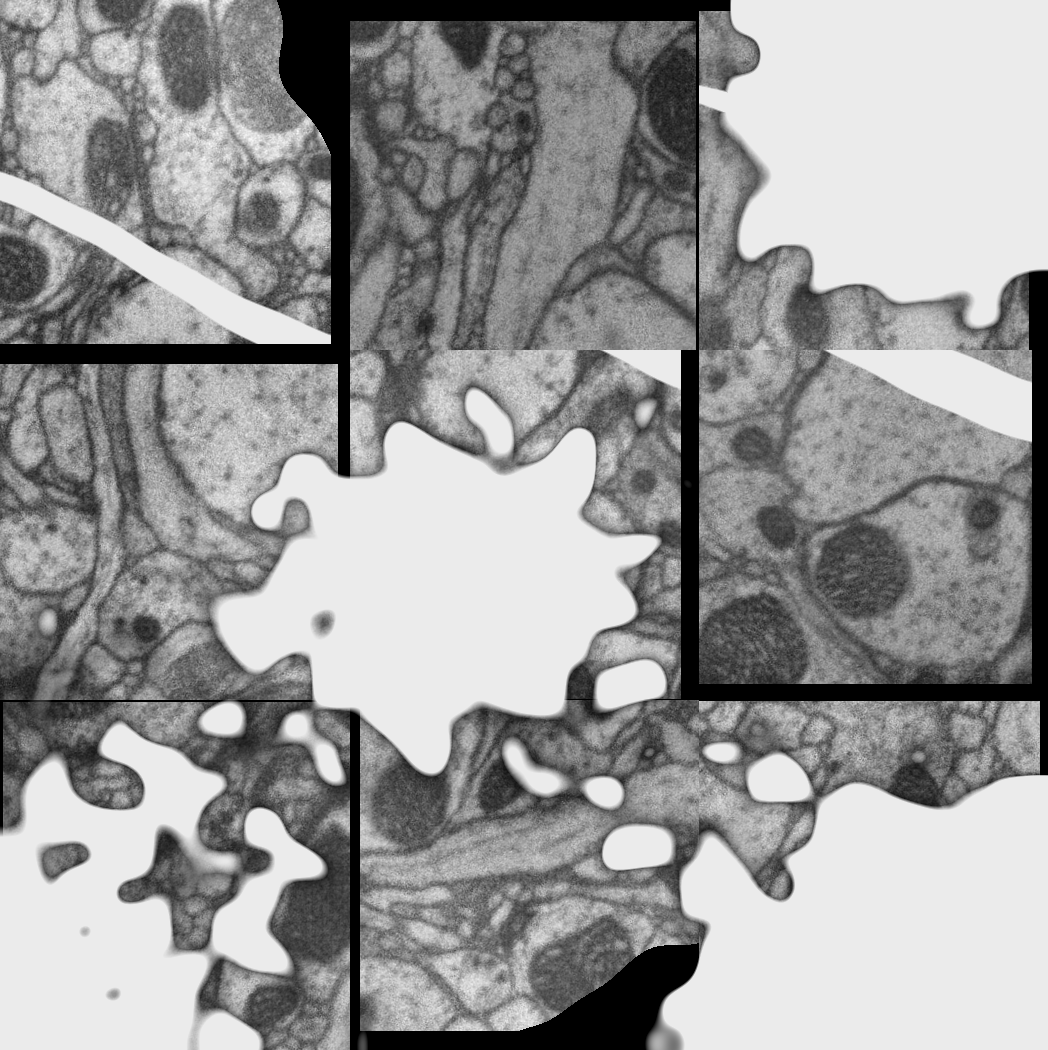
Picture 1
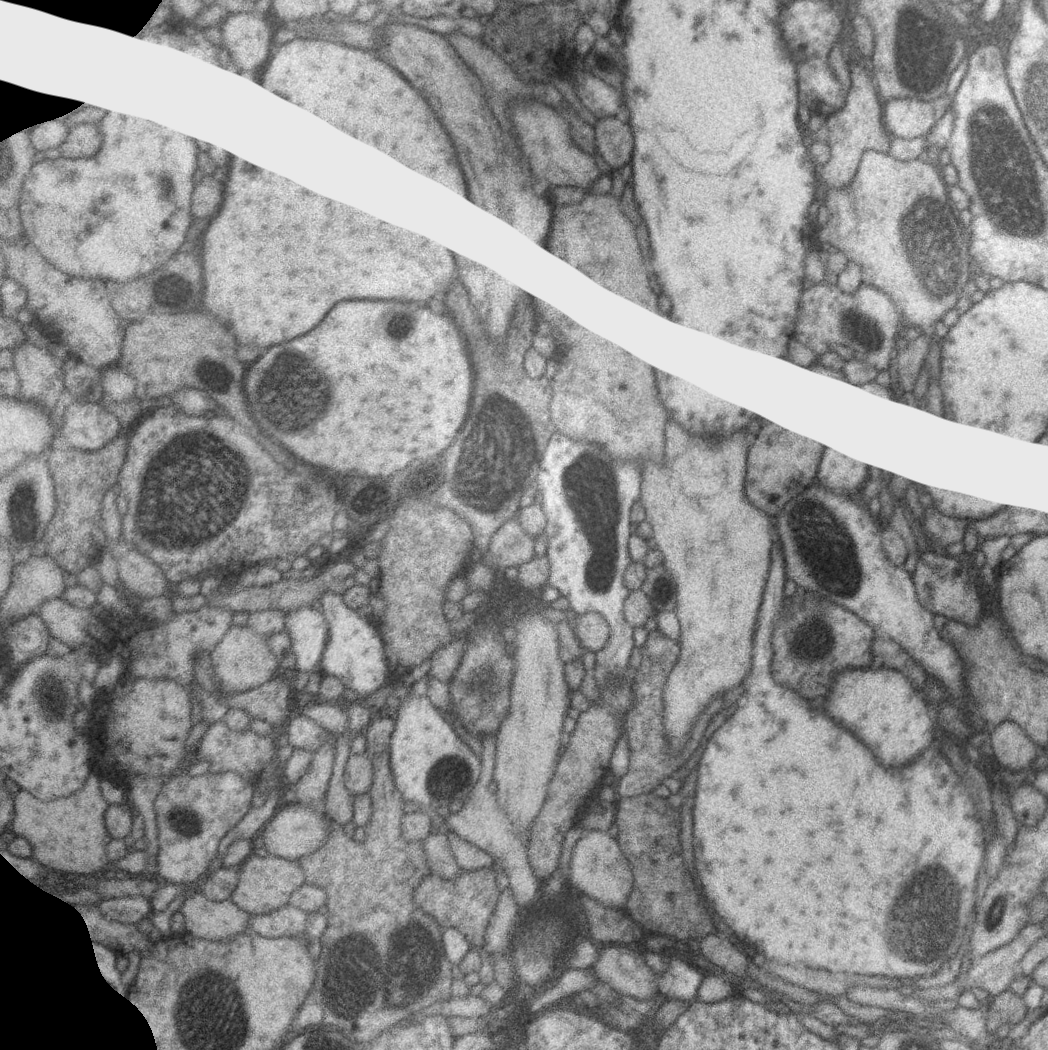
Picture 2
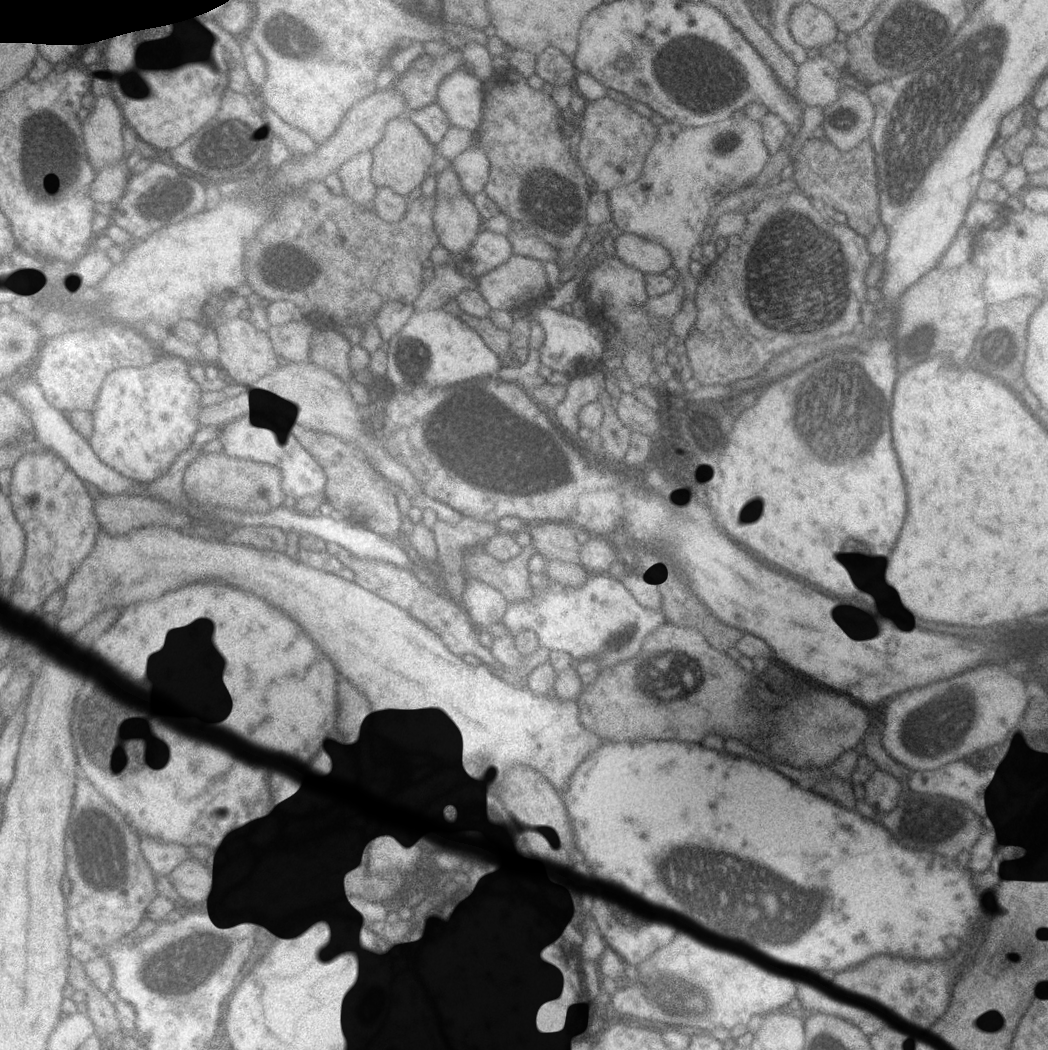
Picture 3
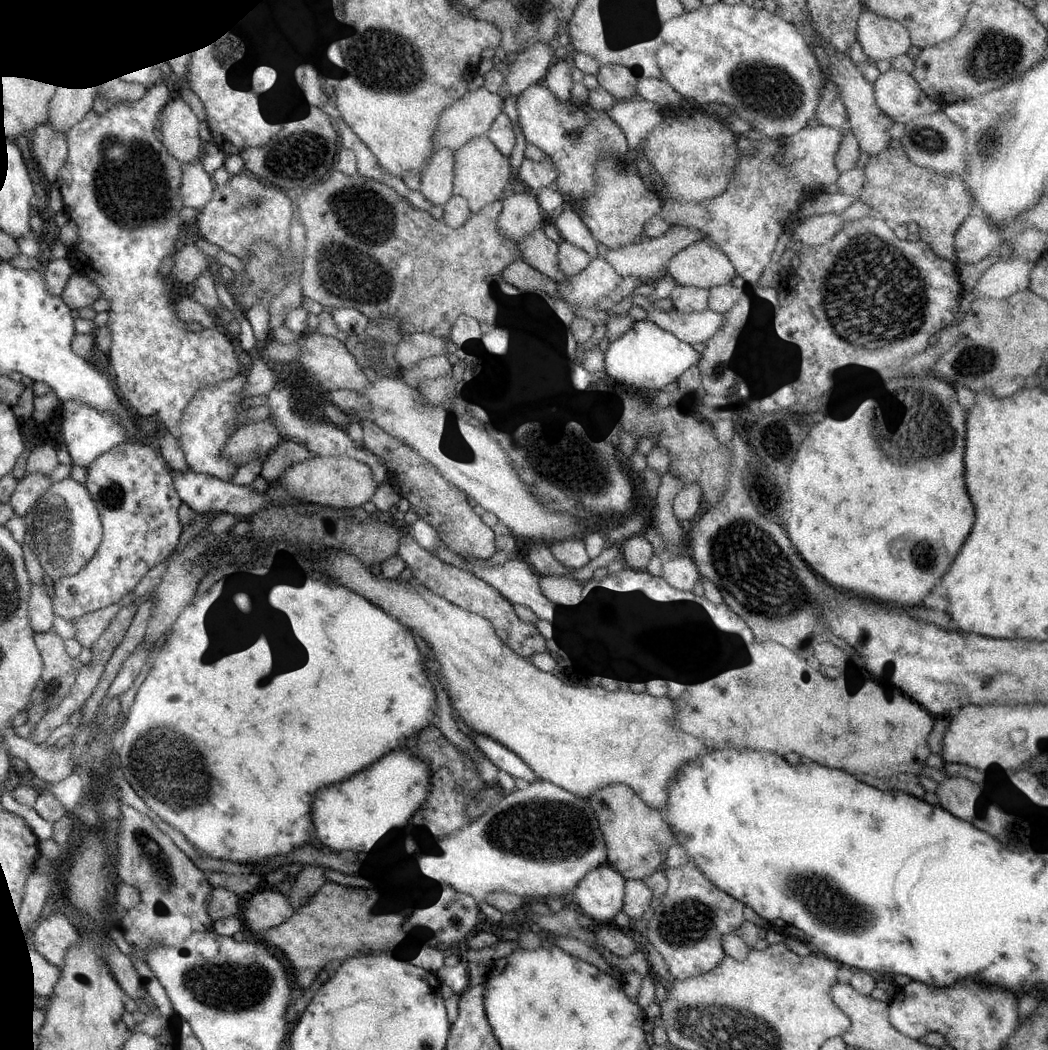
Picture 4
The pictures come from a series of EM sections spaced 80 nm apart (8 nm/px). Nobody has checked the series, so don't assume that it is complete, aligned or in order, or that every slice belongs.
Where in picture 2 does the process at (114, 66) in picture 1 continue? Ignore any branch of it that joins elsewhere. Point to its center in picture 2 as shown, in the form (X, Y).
(907, 119)

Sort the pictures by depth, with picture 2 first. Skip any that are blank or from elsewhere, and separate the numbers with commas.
2, 4, 1, 3

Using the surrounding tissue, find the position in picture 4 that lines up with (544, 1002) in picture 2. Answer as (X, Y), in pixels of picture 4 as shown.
(251, 366)

